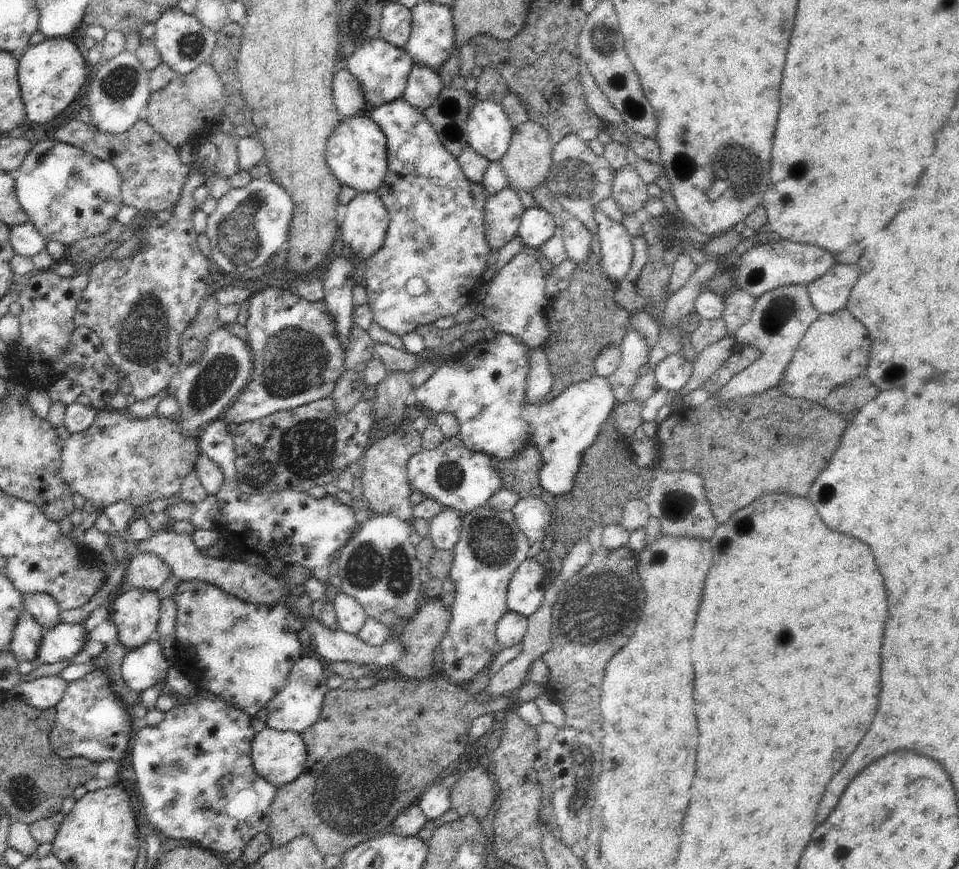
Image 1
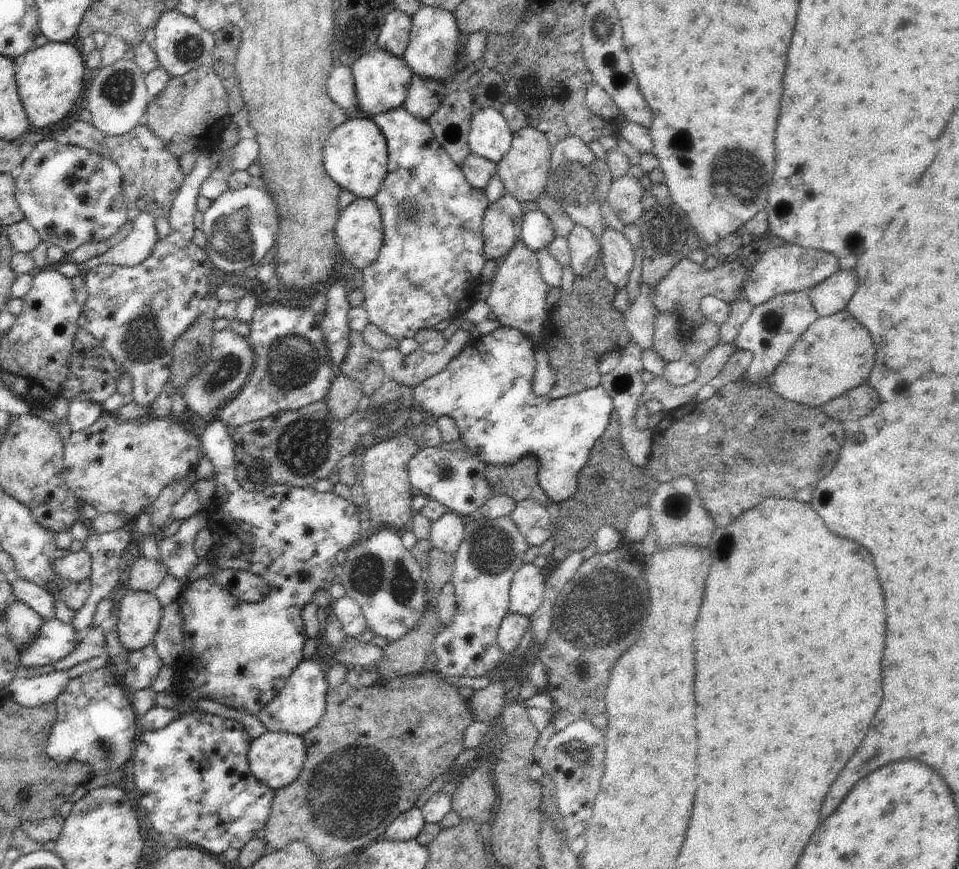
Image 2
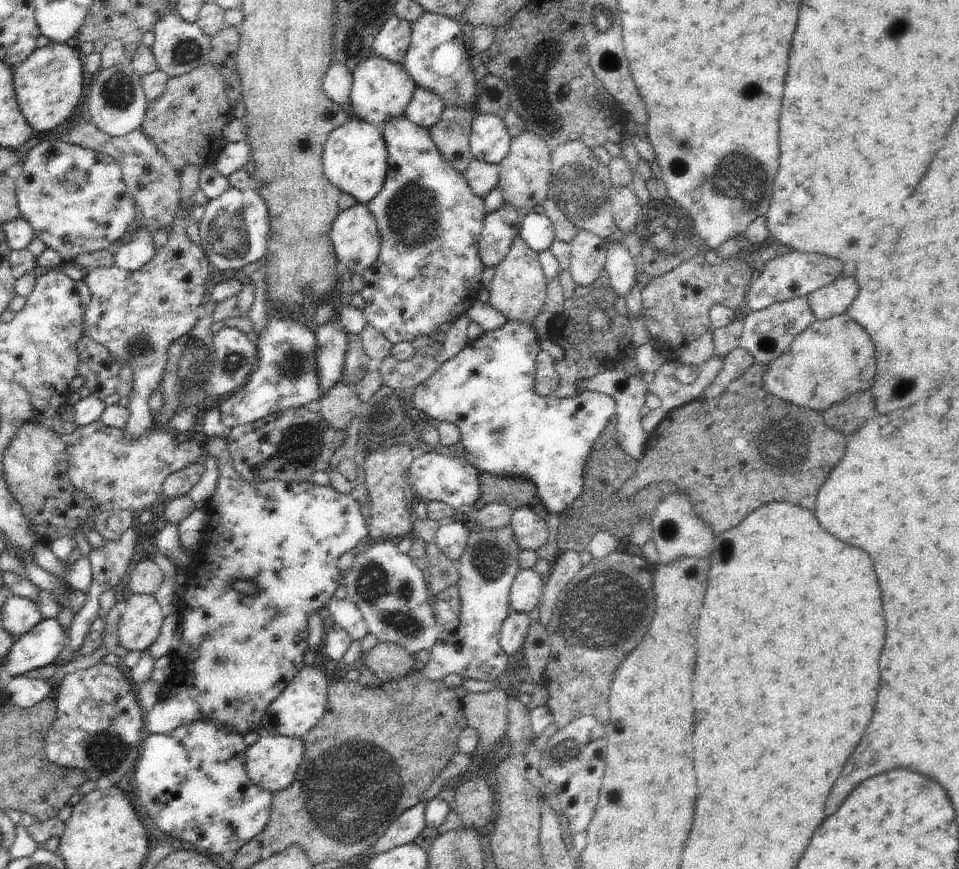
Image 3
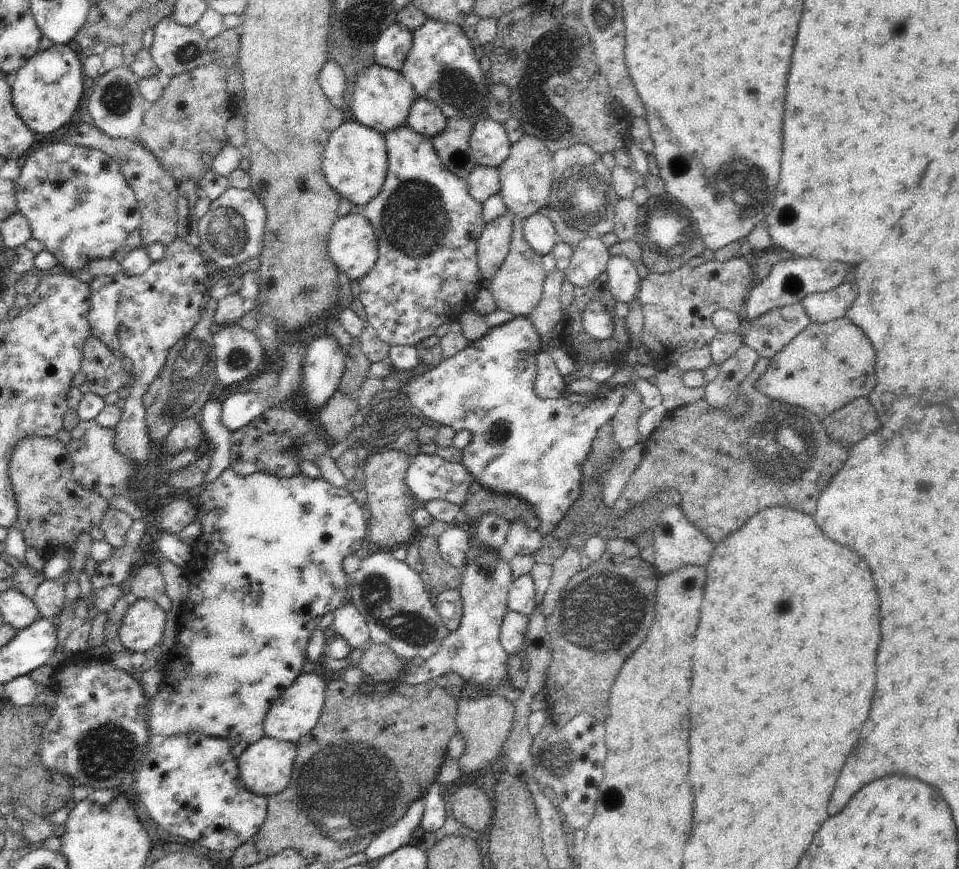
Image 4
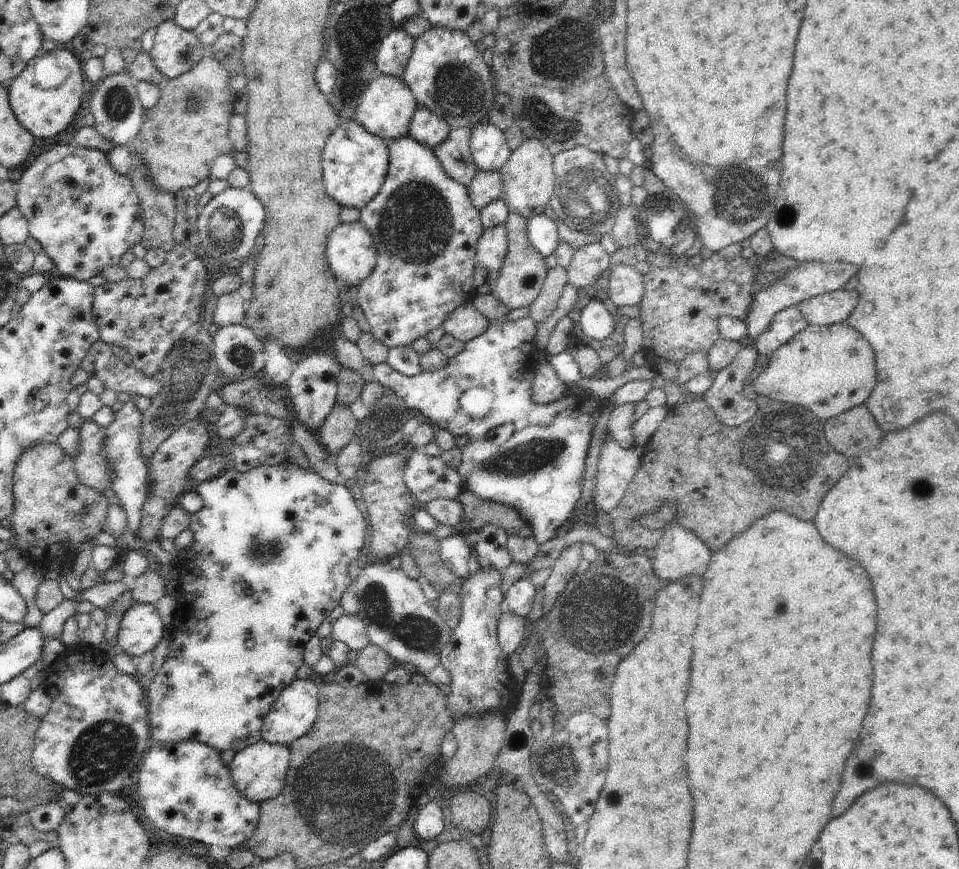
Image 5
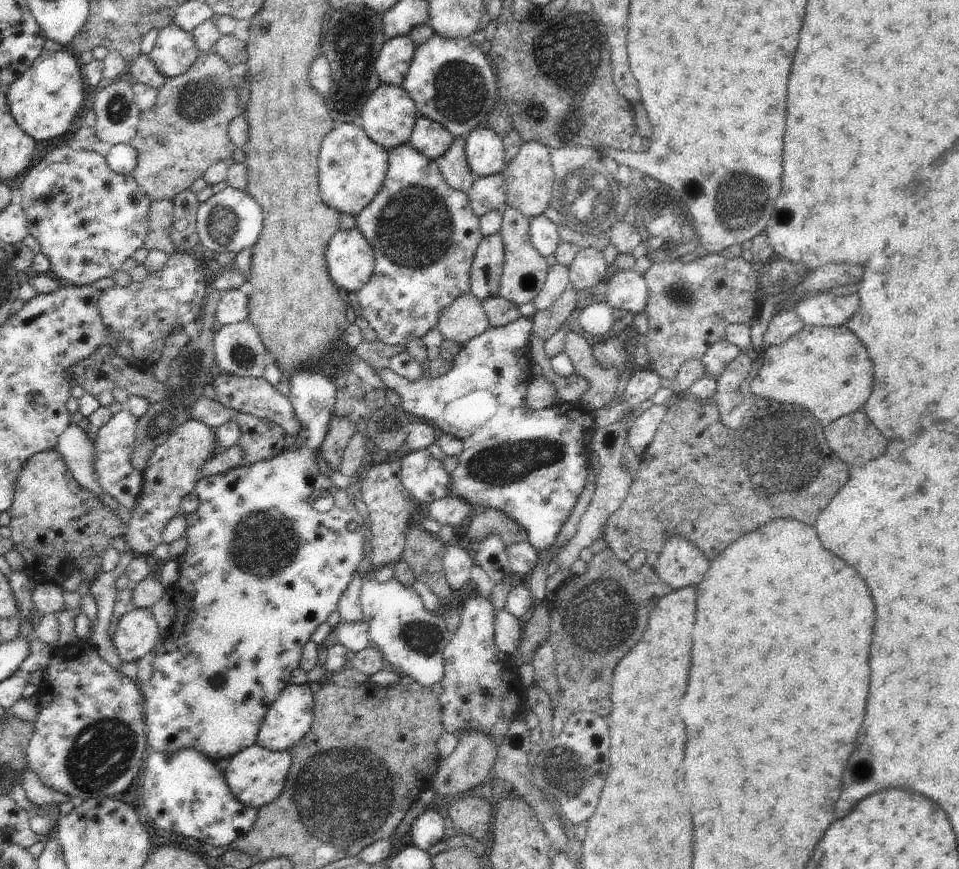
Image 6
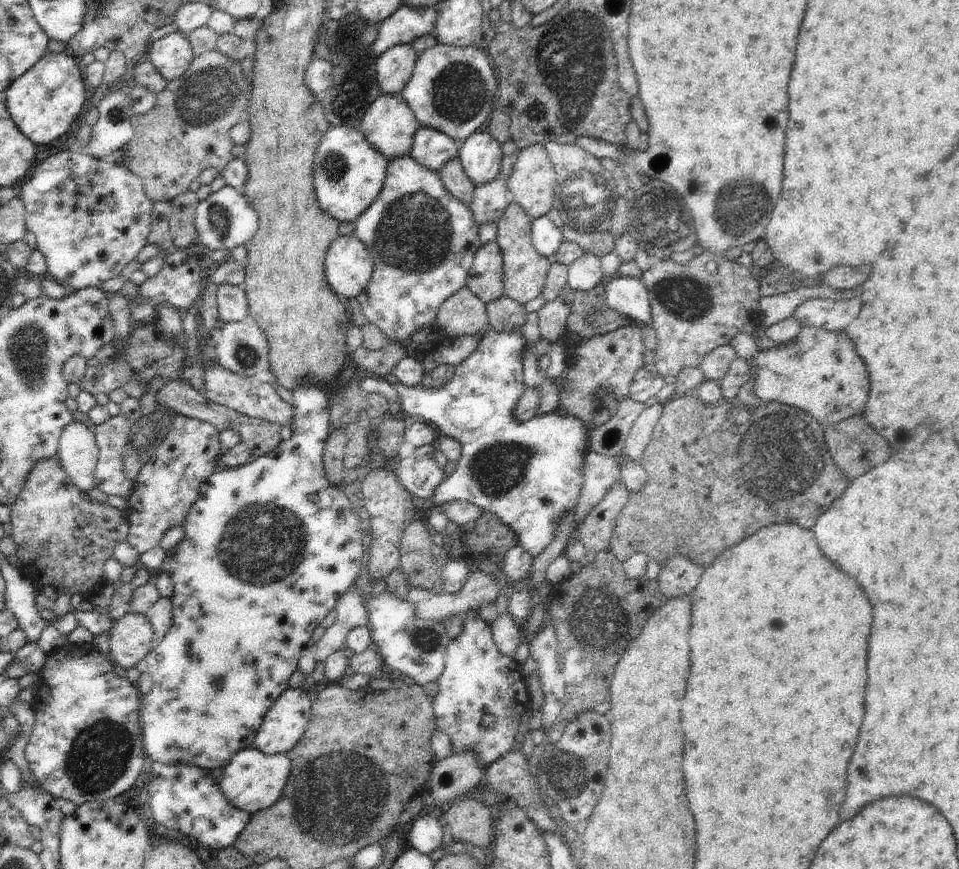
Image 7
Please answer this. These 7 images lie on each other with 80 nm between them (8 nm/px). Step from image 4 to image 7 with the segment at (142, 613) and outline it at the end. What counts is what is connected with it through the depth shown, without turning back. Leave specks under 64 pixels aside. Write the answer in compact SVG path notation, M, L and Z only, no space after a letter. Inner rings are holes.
M125 612L125 615L115 622L108 640L114 662L126 671L129 668L142 667L142 662L154 648L154 638L154 628L150 624L148 614Z

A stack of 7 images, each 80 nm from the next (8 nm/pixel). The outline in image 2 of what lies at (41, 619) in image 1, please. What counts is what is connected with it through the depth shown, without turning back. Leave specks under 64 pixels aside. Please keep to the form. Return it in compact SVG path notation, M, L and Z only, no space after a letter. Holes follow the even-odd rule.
M10 577L16 599L29 604L45 620L55 617L54 600L46 589L23 578Z

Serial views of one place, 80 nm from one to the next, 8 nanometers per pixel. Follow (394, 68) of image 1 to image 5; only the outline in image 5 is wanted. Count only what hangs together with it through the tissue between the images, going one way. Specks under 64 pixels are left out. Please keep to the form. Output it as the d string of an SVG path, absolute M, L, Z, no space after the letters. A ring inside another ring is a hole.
M377 72L361 96L354 120L370 134L390 143L391 140L406 137L409 134L410 123L418 109L418 101L401 77L382 75Z

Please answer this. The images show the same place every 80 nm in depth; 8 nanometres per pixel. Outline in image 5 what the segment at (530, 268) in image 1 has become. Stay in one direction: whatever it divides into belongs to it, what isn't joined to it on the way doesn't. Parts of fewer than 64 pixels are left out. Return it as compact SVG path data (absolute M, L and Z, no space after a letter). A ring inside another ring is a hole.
M509 213L505 225L507 228L508 252L491 294L502 301L505 307L514 310L515 308L530 306L536 300L542 290L549 268L544 257L528 240L527 219L516 213Z

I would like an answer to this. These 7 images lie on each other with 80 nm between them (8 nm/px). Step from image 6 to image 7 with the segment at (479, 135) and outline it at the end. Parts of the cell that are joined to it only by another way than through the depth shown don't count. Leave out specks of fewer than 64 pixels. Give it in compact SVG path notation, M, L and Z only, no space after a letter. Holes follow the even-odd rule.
M474 133L460 145L459 159L466 176L477 187L499 176L503 150L490 133Z

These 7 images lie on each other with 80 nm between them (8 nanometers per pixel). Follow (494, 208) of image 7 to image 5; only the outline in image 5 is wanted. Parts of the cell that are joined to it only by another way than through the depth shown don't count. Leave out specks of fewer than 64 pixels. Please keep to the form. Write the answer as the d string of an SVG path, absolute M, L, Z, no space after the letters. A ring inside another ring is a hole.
M477 171L467 191L472 204L481 212L491 202L503 200L503 188L503 174L500 171Z

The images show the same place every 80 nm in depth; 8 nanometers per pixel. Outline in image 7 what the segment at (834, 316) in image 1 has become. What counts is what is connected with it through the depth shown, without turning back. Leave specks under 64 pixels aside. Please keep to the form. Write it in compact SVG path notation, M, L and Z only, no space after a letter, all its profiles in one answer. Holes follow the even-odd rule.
M804 327L793 344L760 351L753 366L757 368L753 390L760 401L778 401L801 408L809 412L824 428L853 416L863 416L870 390L869 374L862 364L862 358L856 354L854 343L848 338L846 330L828 332L816 327Z

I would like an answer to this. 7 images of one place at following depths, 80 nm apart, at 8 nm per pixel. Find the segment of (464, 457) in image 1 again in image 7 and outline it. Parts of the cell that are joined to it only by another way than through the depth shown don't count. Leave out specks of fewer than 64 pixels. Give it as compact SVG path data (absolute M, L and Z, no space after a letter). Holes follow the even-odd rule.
M438 440L415 448L407 458L394 466L394 474L400 484L414 496L431 500L436 487L446 479L446 475L436 461Z

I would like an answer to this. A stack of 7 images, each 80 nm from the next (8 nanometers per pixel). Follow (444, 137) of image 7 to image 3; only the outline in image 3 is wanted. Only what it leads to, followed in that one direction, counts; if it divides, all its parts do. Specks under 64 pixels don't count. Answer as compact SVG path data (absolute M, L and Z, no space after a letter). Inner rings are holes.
M416 85L412 100L406 107L404 115L412 124L430 130L438 124L445 107L438 95Z

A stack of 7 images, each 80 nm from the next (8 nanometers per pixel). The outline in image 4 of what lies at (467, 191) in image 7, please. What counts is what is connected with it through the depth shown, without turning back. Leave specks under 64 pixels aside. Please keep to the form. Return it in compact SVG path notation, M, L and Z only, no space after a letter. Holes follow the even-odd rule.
M451 118L447 127L432 139L443 165L456 176L466 179L477 165L469 145L474 120Z

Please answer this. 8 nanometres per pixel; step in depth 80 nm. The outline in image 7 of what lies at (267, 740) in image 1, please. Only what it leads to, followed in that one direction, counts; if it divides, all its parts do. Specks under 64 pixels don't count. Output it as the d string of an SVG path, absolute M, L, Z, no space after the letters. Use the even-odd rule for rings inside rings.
M249 747L238 752L225 767L225 778L219 782L220 790L224 792L224 796L234 808L254 814L258 810L265 810L273 806L280 800L284 786L288 783L291 769L291 761L286 753L268 755Z

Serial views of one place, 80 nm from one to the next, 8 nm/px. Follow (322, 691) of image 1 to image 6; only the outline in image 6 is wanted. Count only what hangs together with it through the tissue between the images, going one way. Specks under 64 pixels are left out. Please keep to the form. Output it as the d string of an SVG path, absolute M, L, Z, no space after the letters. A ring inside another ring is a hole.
M308 683L302 686L286 686L264 716L257 736L257 744L270 748L270 750L280 751L289 750L302 740L314 722L314 695Z

